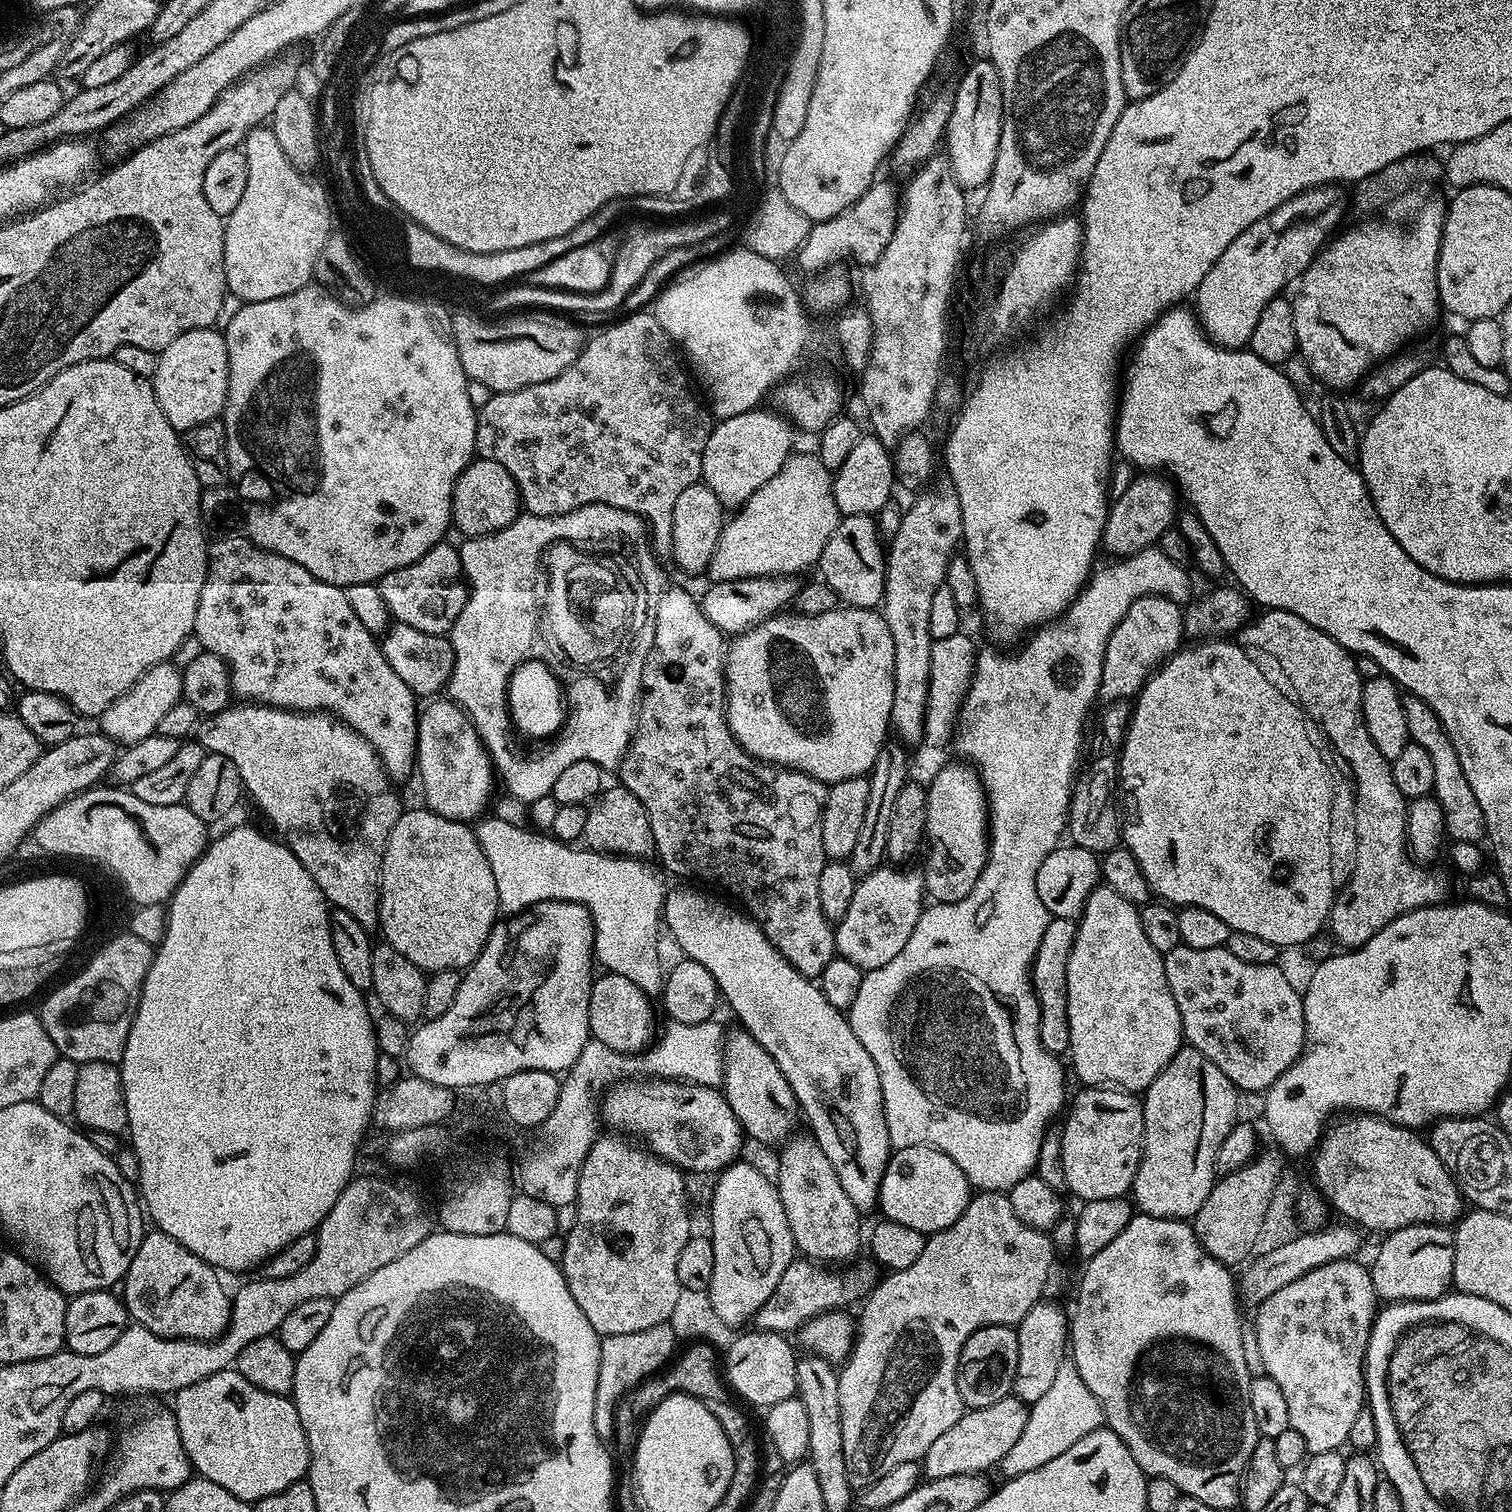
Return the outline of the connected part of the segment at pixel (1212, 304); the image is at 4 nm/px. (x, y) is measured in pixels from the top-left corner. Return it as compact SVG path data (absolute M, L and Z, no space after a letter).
M1325 186L1322 188L1307 188L1306 191L1298 193L1290 198L1282 206L1278 206L1266 218L1258 218L1254 226L1246 226L1230 246L1214 262L1214 266L1202 278L1200 285L1196 287L1194 301L1196 300L1196 316L1204 334L1214 344L1222 348L1243 349L1248 339L1254 334L1254 326L1258 326L1258 314L1266 310L1266 302L1277 299L1280 292L1288 283L1299 281L1305 270L1312 265L1316 259L1316 253L1325 247L1326 241L1333 235L1332 230L1336 222L1344 214L1346 208L1346 196L1340 193L1341 189L1336 186Z

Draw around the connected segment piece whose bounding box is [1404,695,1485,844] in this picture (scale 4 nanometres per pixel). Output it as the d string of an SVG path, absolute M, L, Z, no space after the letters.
M1405 695L1404 709L1409 741L1422 746L1422 750L1430 754L1431 763L1434 765L1434 786L1431 795L1436 797L1438 806L1442 806L1445 833L1452 840L1477 843L1485 835L1482 806L1478 806L1478 798L1474 798L1474 790L1470 790L1470 782L1466 782L1466 774L1462 774L1458 754L1454 754L1454 742L1450 742L1438 714L1434 714L1434 710L1430 710L1430 706L1422 702L1422 698Z

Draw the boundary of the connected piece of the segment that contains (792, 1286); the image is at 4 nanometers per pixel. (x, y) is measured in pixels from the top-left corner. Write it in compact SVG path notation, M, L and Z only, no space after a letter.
M793 1258L790 1266L786 1266L782 1278L778 1278L774 1294L770 1294L770 1298L766 1298L766 1302L762 1302L762 1306L756 1311L755 1327L761 1332L796 1334L806 1322L823 1312L844 1310L849 1307L847 1304L852 1304L855 1300L863 1301L878 1283L878 1268L868 1258L861 1264L856 1263L852 1262L839 1270L833 1270L815 1260Z

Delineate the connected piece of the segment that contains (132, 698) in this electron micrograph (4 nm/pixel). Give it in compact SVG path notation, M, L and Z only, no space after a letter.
M174 663L154 666L132 687L126 695L115 700L104 715L99 717L98 724L104 735L124 746L131 746L142 742L142 738L157 735L162 718L174 705L182 699L184 694L184 674Z

